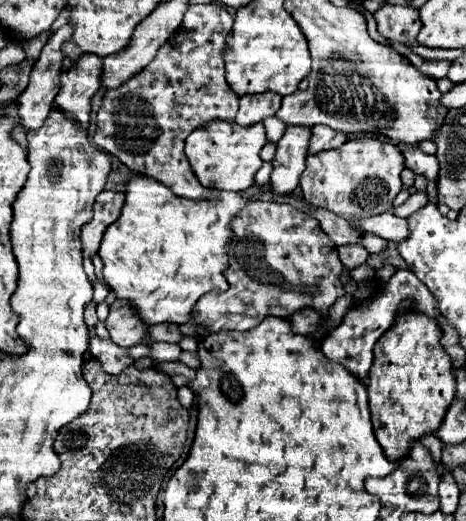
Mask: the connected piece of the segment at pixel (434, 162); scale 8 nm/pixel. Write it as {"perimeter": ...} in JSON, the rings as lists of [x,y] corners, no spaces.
{"perimeter":[[[411,146],[411,148],[403,148],[401,150],[403,158],[405,158],[405,168],[409,168],[415,174],[425,176],[427,180],[427,198],[431,204],[437,204],[437,176],[439,176],[439,160],[437,156],[425,154],[419,146]]]}

